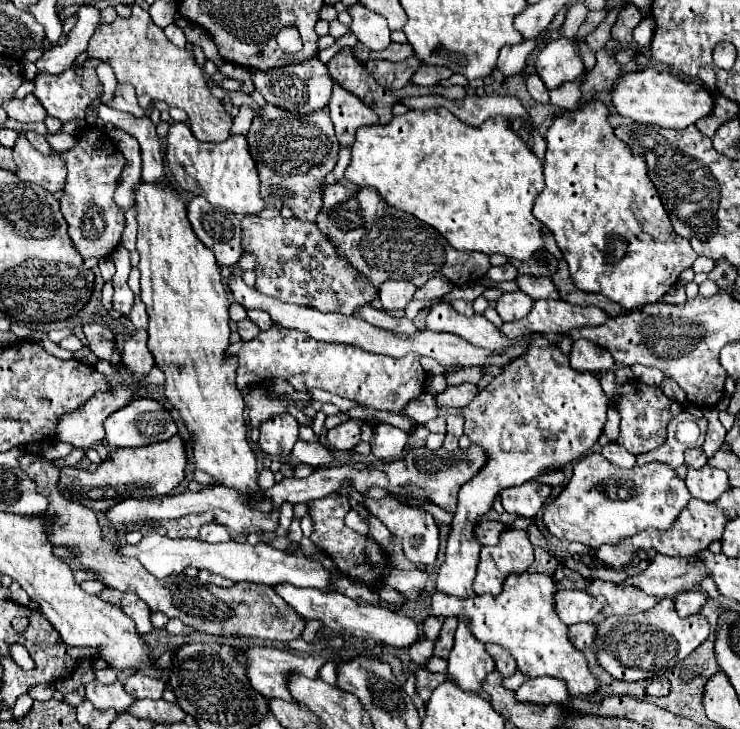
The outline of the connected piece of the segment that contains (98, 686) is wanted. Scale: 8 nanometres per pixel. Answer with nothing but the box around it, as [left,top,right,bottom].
[85,681,135,713]

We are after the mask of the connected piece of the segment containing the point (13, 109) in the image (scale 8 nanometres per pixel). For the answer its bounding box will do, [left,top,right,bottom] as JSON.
[3,93,47,123]

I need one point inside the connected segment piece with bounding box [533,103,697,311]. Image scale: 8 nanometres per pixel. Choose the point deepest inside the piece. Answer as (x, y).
(603, 210)

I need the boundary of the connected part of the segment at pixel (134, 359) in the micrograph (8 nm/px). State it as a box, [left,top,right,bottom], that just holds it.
[123,331,153,377]

